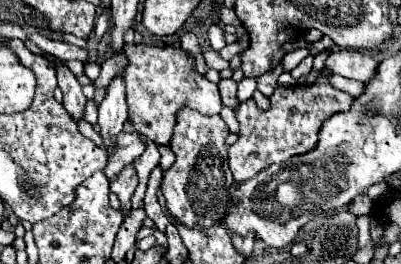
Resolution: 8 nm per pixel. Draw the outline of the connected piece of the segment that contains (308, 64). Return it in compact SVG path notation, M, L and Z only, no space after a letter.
M312 55L303 59L302 62L290 72L292 78L297 80L301 77L307 76L312 70L313 59L314 57Z

